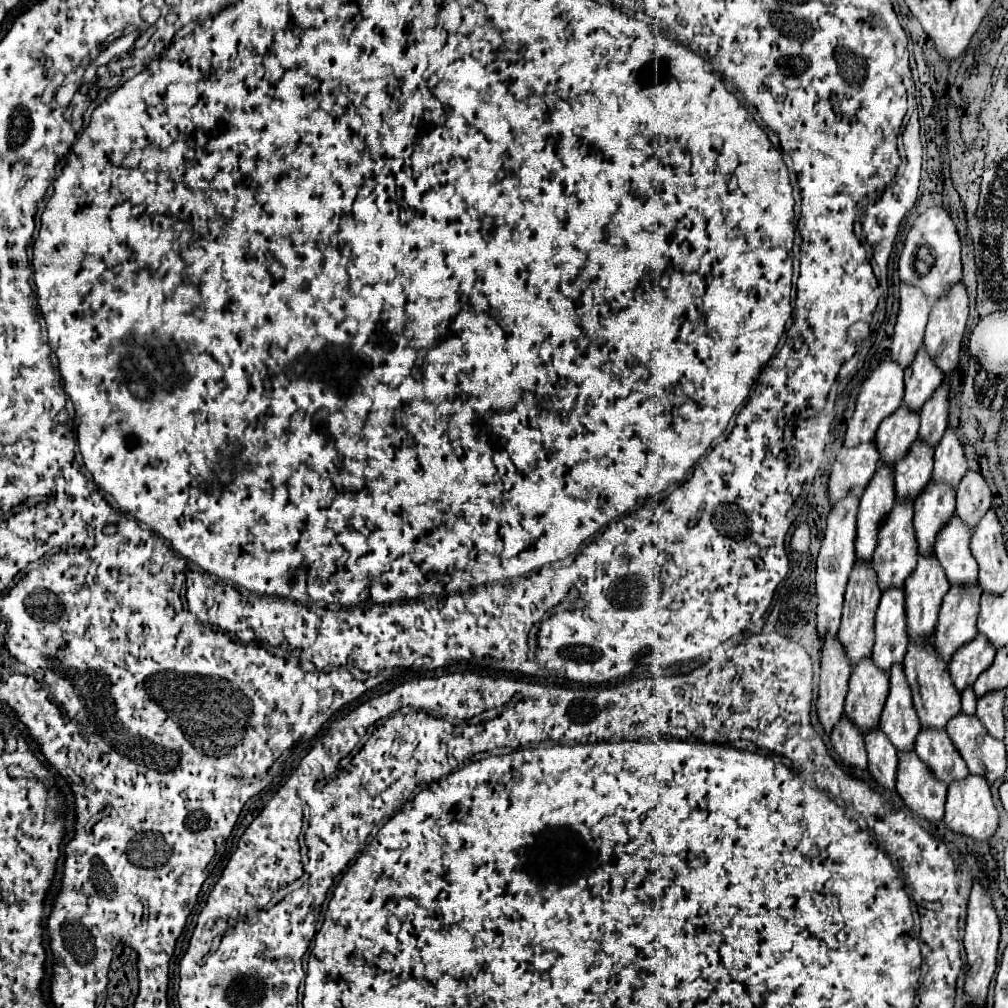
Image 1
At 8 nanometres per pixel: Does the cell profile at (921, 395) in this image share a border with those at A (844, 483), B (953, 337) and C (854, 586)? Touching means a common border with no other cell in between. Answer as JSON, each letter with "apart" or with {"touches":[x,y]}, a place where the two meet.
{"A":"apart","B":{"touches":[933,360]},"C":"apart"}

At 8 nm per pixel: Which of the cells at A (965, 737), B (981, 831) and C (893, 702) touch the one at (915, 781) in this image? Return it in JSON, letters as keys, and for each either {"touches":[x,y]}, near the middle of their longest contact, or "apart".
{"A":"apart","B":{"touches":[945,801]},"C":{"touches":[905,750]}}

